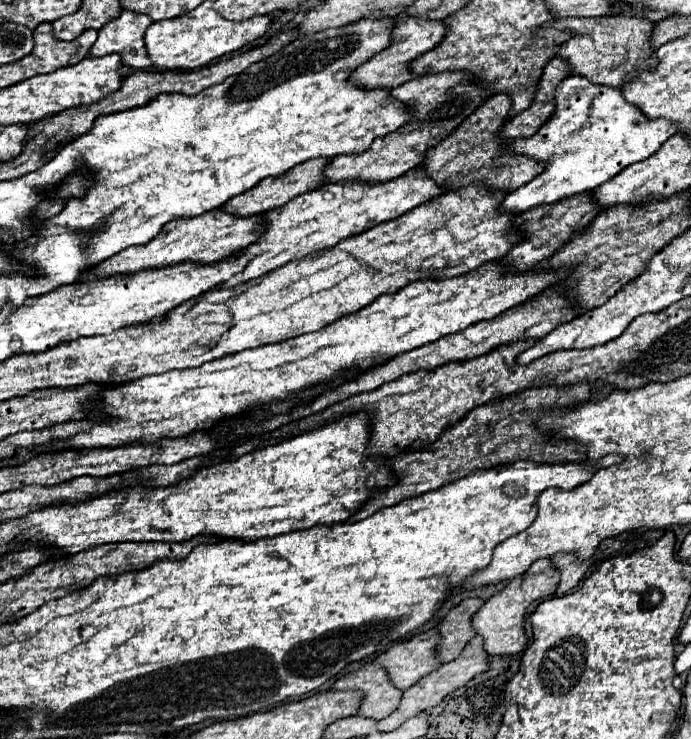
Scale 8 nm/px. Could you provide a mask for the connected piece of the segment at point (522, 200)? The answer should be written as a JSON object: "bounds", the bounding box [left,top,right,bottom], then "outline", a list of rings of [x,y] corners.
{"bounds":[499,76,675,212],"outline":[[[567,76],[555,90],[555,110],[549,116],[549,120],[529,138],[513,140],[505,146],[505,150],[513,154],[521,154],[527,158],[533,158],[535,162],[543,162],[545,170],[537,174],[531,182],[523,184],[515,192],[509,192],[509,196],[503,198],[499,210],[501,212],[527,212],[535,206],[543,204],[557,204],[565,198],[571,198],[575,194],[591,192],[603,182],[611,180],[615,174],[619,174],[623,168],[627,168],[633,162],[641,162],[653,152],[659,150],[659,146],[675,134],[675,124],[667,124],[667,120],[647,120],[635,106],[627,104],[619,92],[619,88],[603,86],[603,84],[591,84],[589,80],[583,80],[579,76]]]}

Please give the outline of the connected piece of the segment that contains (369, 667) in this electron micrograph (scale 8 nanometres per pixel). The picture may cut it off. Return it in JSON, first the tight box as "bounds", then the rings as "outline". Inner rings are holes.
{"bounds":[331,664,403,720],"outline":[[[365,664],[363,668],[337,678],[331,688],[363,692],[363,700],[359,704],[357,714],[373,720],[389,716],[399,706],[403,694],[393,684],[389,684],[389,678],[383,668],[375,664]]]}

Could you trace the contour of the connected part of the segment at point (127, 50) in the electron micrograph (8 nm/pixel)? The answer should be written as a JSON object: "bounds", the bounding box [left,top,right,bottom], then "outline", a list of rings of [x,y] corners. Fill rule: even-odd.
{"bounds":[91,10,151,70],"outline":[[[121,10],[115,20],[109,20],[101,30],[97,42],[91,46],[91,56],[119,54],[123,64],[135,70],[145,70],[151,66],[151,60],[145,52],[143,36],[151,18],[145,14]]]}

